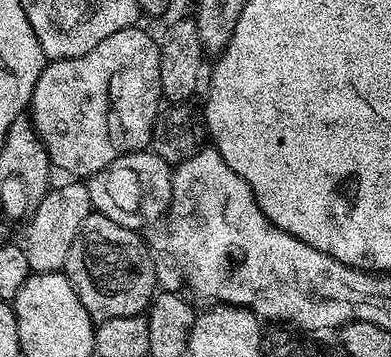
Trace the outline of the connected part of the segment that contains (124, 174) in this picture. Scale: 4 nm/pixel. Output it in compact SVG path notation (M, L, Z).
M147 148L120 156L100 172L91 174L86 182L94 210L116 220L129 230L145 231L145 226L167 217L172 200L172 166Z

